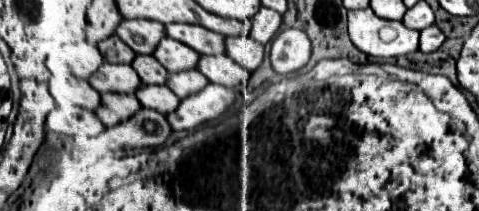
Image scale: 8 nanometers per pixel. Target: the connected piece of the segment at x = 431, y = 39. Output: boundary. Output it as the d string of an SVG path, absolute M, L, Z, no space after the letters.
M427 26L421 30L421 40L419 40L419 50L421 52L435 52L443 42L445 34L437 26Z

